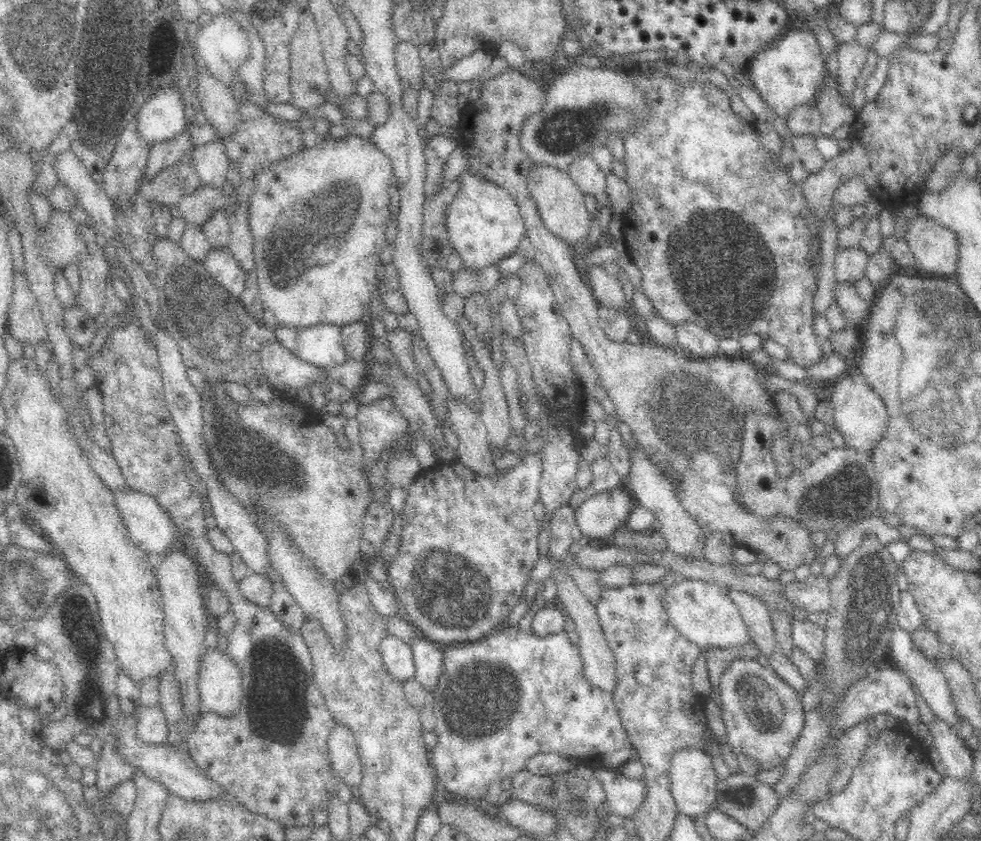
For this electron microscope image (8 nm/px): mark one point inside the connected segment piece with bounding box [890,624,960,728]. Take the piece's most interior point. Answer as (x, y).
(929, 682)

